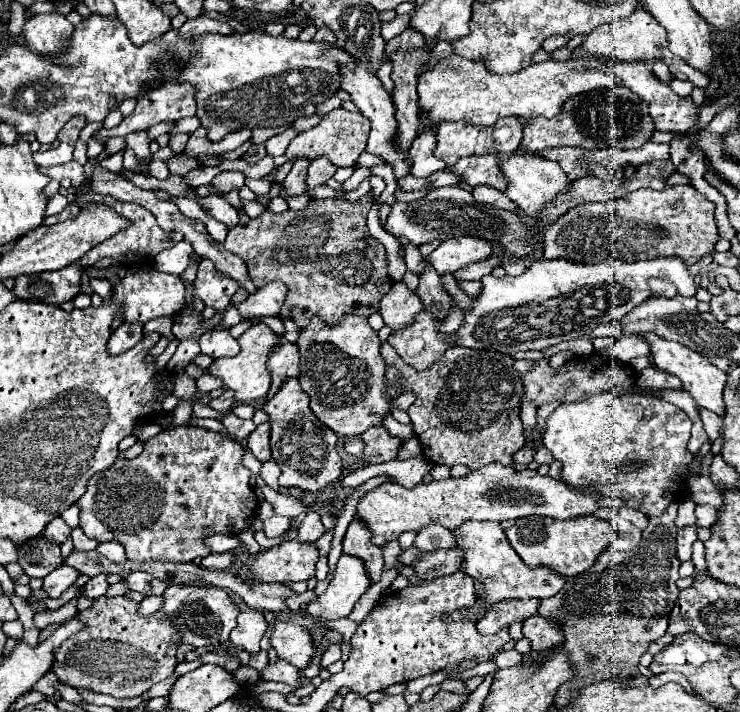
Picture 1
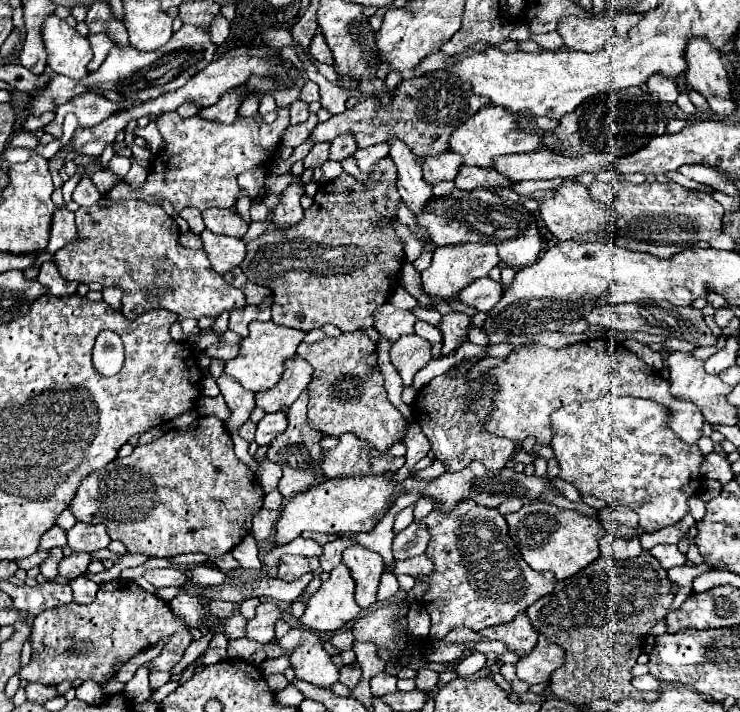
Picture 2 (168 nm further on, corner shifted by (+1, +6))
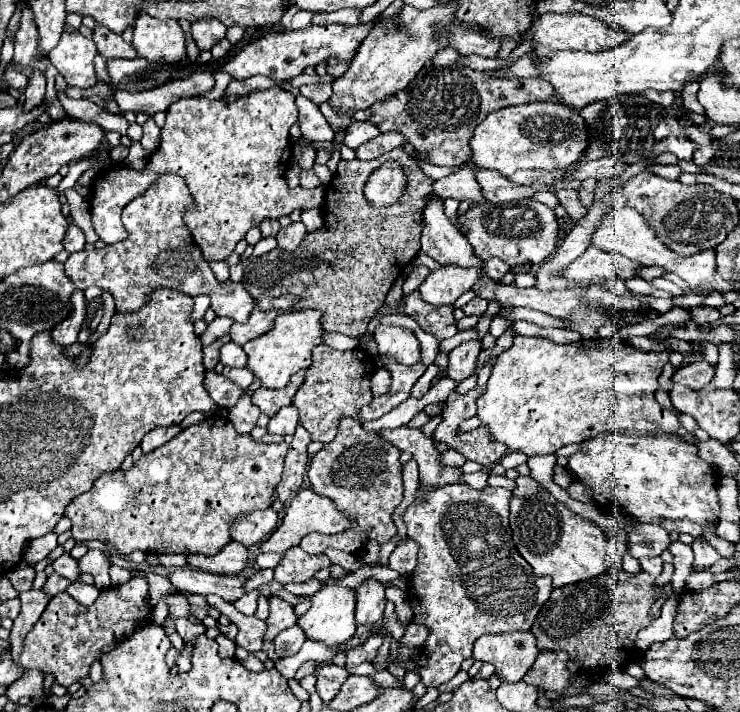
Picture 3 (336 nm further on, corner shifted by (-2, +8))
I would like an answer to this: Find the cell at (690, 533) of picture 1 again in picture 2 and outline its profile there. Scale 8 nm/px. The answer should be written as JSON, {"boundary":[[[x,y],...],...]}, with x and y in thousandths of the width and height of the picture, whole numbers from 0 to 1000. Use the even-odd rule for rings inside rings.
{"boundary":[[[889,764],[878,775],[881,775],[881,781],[892,784],[892,792],[897,798],[911,798],[911,795],[927,792],[927,787],[930,787],[927,778],[922,778],[914,764]]]}

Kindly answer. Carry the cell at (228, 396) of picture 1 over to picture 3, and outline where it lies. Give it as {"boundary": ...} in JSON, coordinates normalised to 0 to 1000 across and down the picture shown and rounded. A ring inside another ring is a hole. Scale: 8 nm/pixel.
{"boundary":[[[328,553],[323,559],[323,565],[309,576],[309,590],[315,593],[315,598],[320,601],[323,610],[336,610],[347,598],[350,581],[353,581],[350,573],[345,573],[339,567],[339,556]]]}

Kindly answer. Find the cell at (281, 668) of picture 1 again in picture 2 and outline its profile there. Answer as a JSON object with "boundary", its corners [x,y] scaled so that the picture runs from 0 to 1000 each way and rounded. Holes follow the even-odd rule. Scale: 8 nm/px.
{"boundary":[[[327,896],[320,899],[309,899],[307,916],[311,926],[334,928],[342,917],[359,913],[359,909],[361,906],[355,907],[355,904],[343,899]]]}

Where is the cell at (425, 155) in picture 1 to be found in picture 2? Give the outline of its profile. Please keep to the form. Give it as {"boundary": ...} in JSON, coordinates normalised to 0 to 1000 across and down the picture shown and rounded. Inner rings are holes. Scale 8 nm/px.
{"boundary":[[[608,211],[600,216],[592,216],[592,222],[573,222],[573,253],[578,258],[595,256],[595,253],[614,253],[619,244],[619,236],[624,233],[624,222],[619,216],[611,216]]]}

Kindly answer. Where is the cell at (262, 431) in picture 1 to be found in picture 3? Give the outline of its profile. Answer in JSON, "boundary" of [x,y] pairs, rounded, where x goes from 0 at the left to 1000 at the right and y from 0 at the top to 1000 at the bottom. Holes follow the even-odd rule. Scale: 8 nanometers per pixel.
{"boundary":[[[399,570],[380,573],[361,598],[361,604],[366,610],[380,610],[380,612],[399,610],[399,601],[401,601],[401,573]]]}

